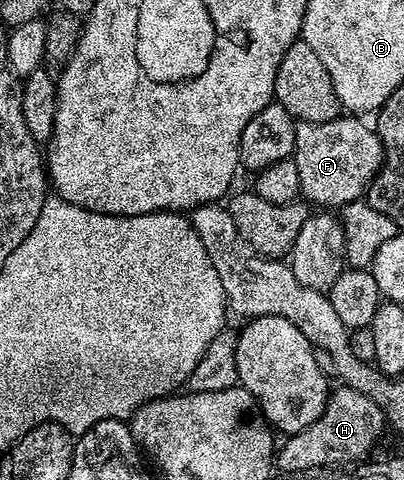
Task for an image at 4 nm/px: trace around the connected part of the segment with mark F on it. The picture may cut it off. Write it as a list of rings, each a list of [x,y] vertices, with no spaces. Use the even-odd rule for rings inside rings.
[[[340,114],[329,122],[296,123],[293,159],[301,178],[299,191],[308,196],[312,205],[320,204],[323,210],[342,210],[349,202],[364,199],[368,186],[383,167],[383,147],[379,133],[363,120],[366,119],[355,114]]]

